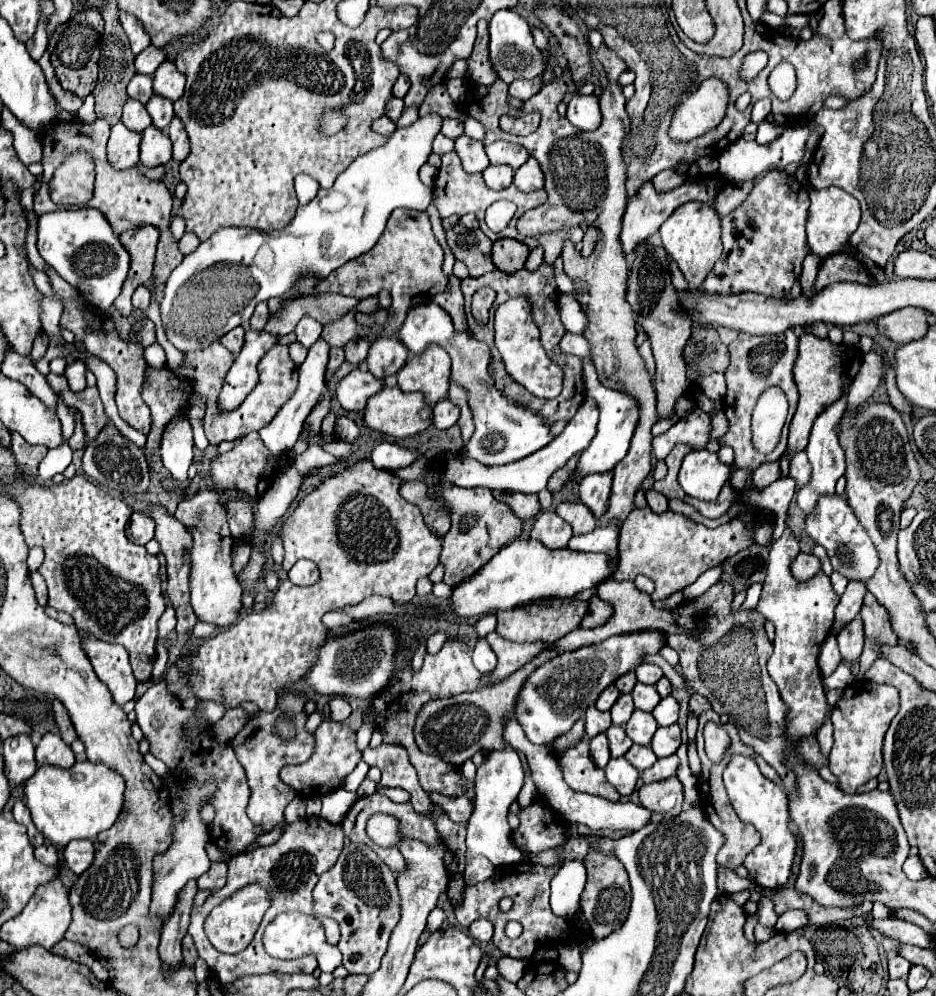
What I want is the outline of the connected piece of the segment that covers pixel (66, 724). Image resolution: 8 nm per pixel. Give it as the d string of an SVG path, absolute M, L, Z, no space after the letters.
M54 700L54 714L56 714L56 724L60 728L60 736L66 744L72 744L74 740L78 740L78 734L72 726L72 720L68 716L68 710L64 708L64 704L60 700Z

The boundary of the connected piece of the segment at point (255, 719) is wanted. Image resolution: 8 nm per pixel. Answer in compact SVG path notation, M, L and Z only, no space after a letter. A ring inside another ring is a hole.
M282 688L278 692L278 704L276 704L276 708L272 712L260 710L256 716L250 716L248 722L246 722L246 726L232 740L232 748L234 748L240 764L246 770L248 784L250 784L250 790L252 790L252 798L250 798L250 804L248 804L246 812L254 820L254 824L260 824L266 832L272 830L276 824L284 822L284 808L296 796L296 792L280 780L278 772L286 764L305 763L314 754L314 736L306 730L306 720L308 720L308 714L304 710L306 700L308 698L306 698L304 692ZM282 714L292 716L294 724L296 724L296 730L298 730L296 738L290 740L290 742L282 742L274 734L274 724L276 724L276 720Z

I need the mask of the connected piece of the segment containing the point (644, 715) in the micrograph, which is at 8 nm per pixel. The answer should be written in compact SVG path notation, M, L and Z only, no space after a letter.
M634 710L632 718L626 724L626 732L632 738L634 744L642 744L642 746L650 746L650 740L656 732L658 724L654 720L654 716L650 712L642 712L642 710Z

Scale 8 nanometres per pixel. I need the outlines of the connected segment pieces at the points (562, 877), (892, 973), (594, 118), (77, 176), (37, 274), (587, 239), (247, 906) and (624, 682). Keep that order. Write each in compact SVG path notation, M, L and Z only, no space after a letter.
M570 860L562 864L560 872L552 878L552 896L550 896L552 910L556 910L558 916L570 920L578 910L584 884L586 884L586 868L580 860Z
M892 956L888 960L888 975L890 979L904 978L908 976L908 970L910 970L910 962L904 960L902 956Z
M576 94L568 104L566 118L580 130L596 130L602 122L598 96L594 96L594 94L592 96Z
M72 152L56 170L52 198L64 206L84 206L94 194L94 160L88 152Z
M26 258L26 262L28 262L28 266L30 266L30 274L34 276L34 284L36 284L36 288L44 294L44 296L52 296L52 298L56 298L56 300L60 300L60 296L56 296L54 292L52 292L52 288L50 288L50 284L48 284L48 278L46 278L46 274L42 274L40 270L36 270L32 264L30 264L30 260Z
M588 228L588 232L584 234L584 248L580 250L580 254L582 254L582 256L588 256L588 254L592 254L592 250L594 250L594 244L596 244L596 236L598 236L596 228Z
M258 883L248 884L242 890L228 896L224 900L224 904L218 904L210 912L210 916L206 918L206 924L204 924L206 936L212 942L212 946L220 952L226 952L226 954L242 952L252 942L252 938L260 926L260 920L268 908L270 908L270 892L264 886L260 888Z
M628 672L628 674L624 674L620 680L616 680L614 682L616 684L616 688L624 694L624 692L632 692L632 688L634 688L634 684L636 684L636 676L634 676L634 672Z

